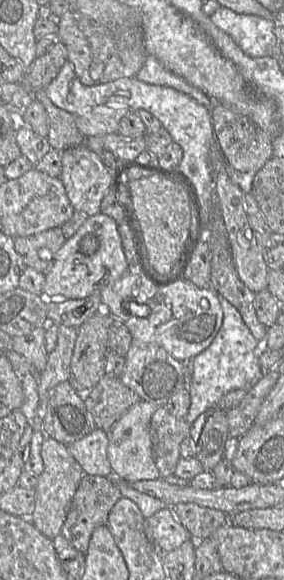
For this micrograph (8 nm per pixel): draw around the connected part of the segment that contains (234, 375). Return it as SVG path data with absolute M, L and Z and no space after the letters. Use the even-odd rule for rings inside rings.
M220 298L223 309L223 322L211 344L193 358L193 372L185 387L190 394L190 407L184 419L192 425L207 409L228 392L249 389L264 375L259 364L259 351L262 343L257 341L244 323L241 314L228 300Z

